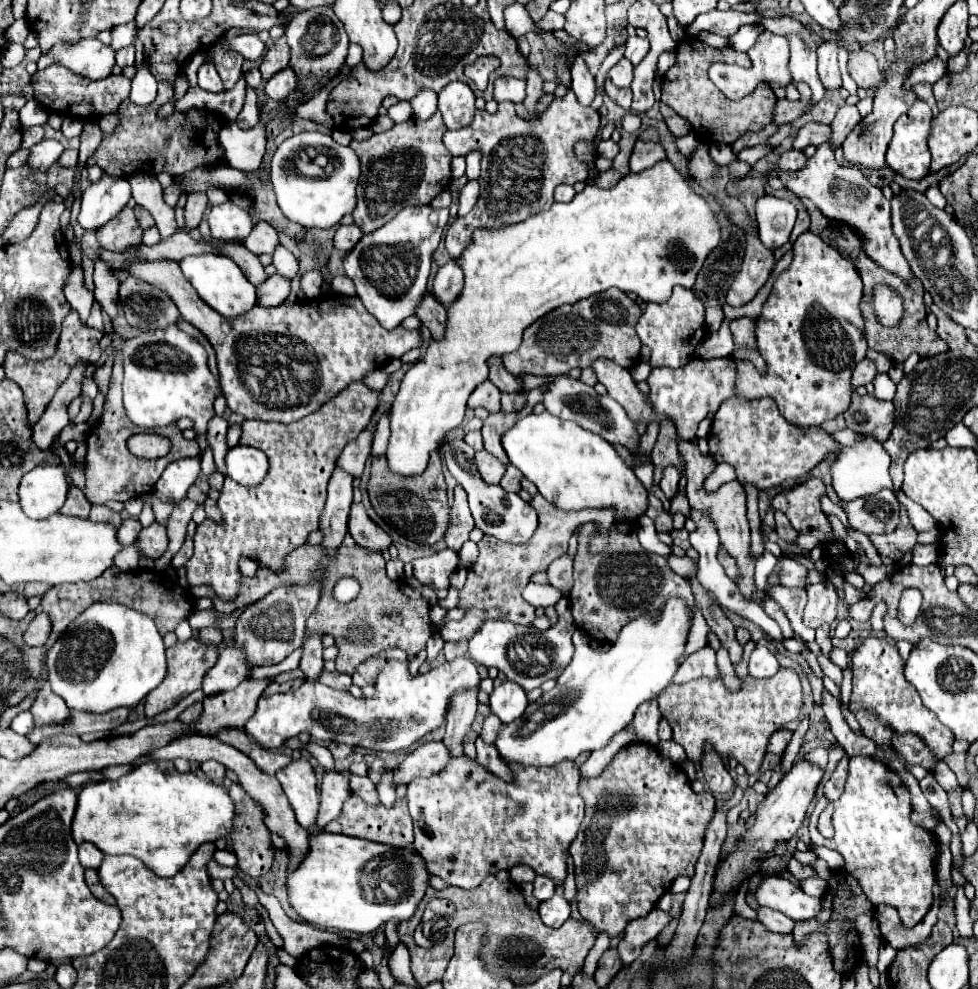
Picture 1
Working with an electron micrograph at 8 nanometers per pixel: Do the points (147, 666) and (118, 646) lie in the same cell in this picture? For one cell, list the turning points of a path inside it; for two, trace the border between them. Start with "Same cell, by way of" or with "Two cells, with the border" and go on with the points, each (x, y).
Same cell, by way of (133, 660)

